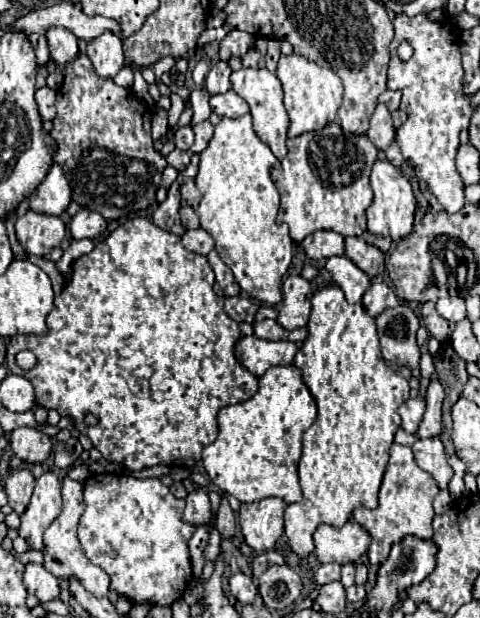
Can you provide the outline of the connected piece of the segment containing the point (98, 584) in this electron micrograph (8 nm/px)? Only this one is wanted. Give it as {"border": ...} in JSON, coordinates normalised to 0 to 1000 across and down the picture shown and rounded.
{"border":[[[133,773],[129,780],[129,806],[133,806],[133,819],[125,835],[100,851],[100,858],[92,861],[92,919],[100,926],[108,926],[117,935],[163,935],[163,942],[171,942],[171,948],[192,958],[196,964],[221,964],[225,961],[225,948],[229,948],[229,932],[196,916],[179,896],[167,887],[167,877],[158,871],[158,851],[167,835],[175,832],[175,809],[171,809],[171,783],[146,773]]]}

